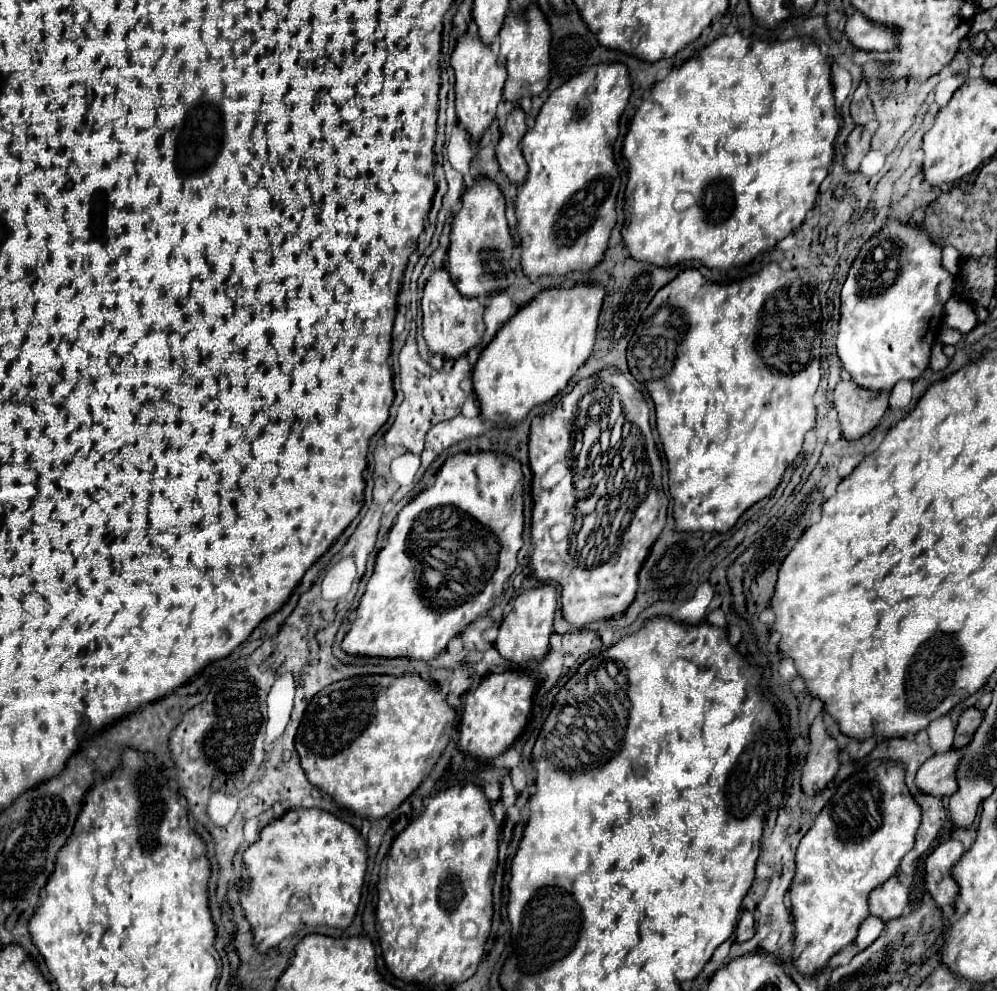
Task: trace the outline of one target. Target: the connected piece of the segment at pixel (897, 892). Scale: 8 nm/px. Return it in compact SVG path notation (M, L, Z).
M896 875L870 893L870 915L884 921L906 913L910 903L910 887L904 885Z

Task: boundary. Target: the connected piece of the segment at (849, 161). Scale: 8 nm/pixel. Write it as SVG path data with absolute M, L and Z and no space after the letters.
M878 121L868 123L868 125L856 125L854 127L854 131L850 133L850 137L846 141L848 147L850 147L850 153L844 159L848 171L856 171L860 167L860 161L868 153L870 141L872 141L872 135L876 133L876 129L878 129Z

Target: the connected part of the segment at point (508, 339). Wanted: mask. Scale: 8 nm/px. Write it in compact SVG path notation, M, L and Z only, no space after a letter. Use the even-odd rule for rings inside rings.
M578 283L568 289L550 287L540 291L528 305L518 309L518 313L510 317L508 323L502 325L496 337L480 353L472 373L474 391L480 399L484 419L496 421L500 425L516 425L530 413L532 407L550 401L560 389L566 387L566 383L576 375L578 367L584 365L584 361L592 353L604 295L606 289L596 283Z

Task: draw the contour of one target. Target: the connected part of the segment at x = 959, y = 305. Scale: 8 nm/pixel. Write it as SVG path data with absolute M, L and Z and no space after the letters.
M952 297L946 303L946 309L944 309L944 325L946 327L952 327L952 329L962 331L962 334L967 334L970 329L974 329L976 323L978 321L976 321L974 309L968 303L964 303L956 297Z

